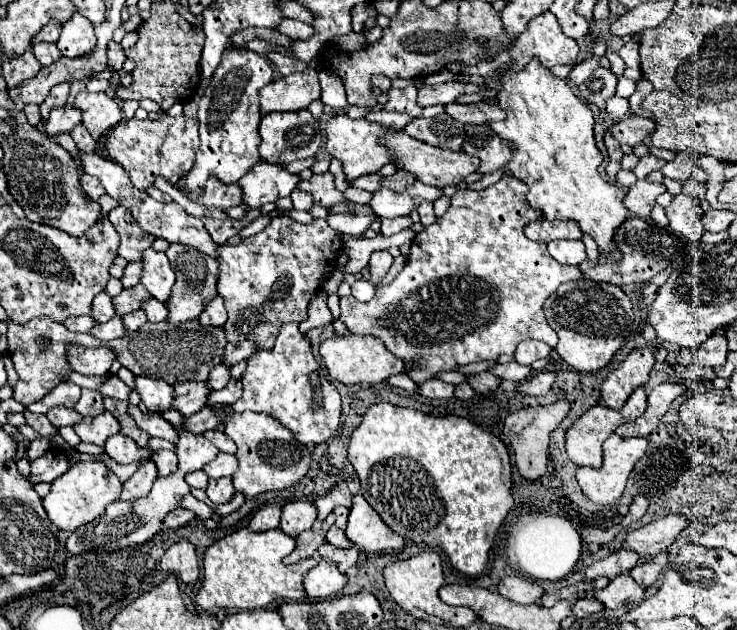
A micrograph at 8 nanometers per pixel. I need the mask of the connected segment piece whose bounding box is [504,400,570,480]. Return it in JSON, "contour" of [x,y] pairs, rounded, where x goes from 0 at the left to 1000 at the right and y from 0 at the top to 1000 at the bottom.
{"contour":[[[760,635],[749,644],[730,644],[730,648],[708,648],[697,657],[692,657],[684,670],[684,689],[689,692],[689,702],[697,714],[697,737],[714,737],[714,743],[706,743],[706,756],[714,762],[730,762],[741,752],[744,740],[744,683],[749,683],[763,670],[763,654],[773,654],[771,638]]]}

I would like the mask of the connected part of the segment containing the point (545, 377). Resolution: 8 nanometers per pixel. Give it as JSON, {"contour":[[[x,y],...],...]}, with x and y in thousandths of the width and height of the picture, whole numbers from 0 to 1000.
{"contour":[[[730,590],[722,600],[716,600],[711,610],[703,610],[703,619],[711,625],[725,629],[741,629],[752,610],[752,590]]]}

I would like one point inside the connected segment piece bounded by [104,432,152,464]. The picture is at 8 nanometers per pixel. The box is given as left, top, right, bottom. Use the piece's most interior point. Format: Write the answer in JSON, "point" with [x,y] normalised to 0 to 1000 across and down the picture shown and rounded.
{"point":[164,711]}

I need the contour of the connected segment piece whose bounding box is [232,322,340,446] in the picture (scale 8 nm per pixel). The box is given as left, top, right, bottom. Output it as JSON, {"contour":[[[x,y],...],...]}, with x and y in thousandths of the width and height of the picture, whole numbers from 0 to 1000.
{"contour":[[[402,511],[380,521],[374,546],[366,556],[353,556],[334,571],[336,584],[328,597],[331,625],[315,641],[318,654],[361,654],[393,679],[407,705],[429,708],[442,702],[461,670],[461,625],[442,600],[440,584],[429,571],[418,537],[404,524]]]}

